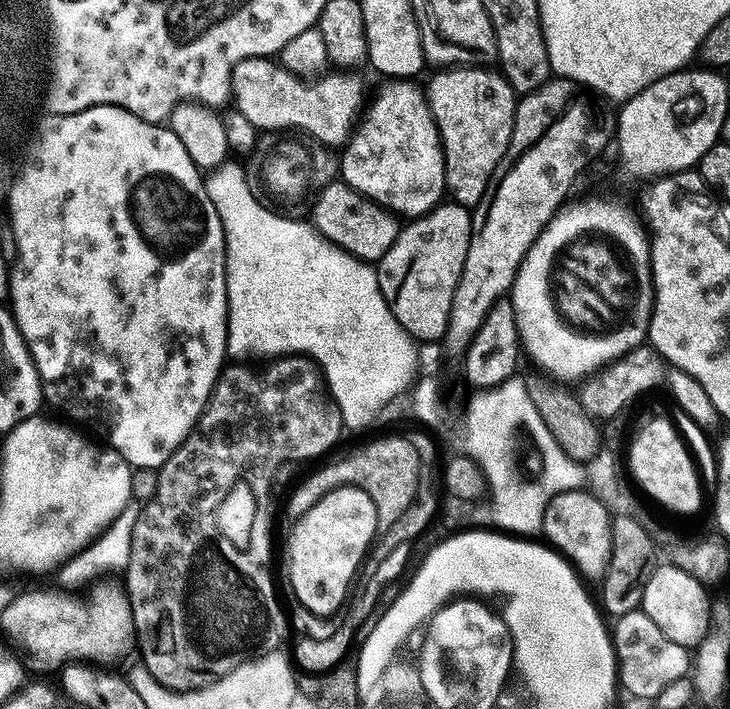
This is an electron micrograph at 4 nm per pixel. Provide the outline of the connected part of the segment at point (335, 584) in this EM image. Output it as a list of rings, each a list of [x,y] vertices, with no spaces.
[[[343,484],[340,488],[334,488],[328,491],[326,495],[322,497],[318,502],[314,502],[312,506],[300,518],[294,521],[291,525],[292,533],[288,536],[288,580],[292,583],[292,592],[296,595],[296,604],[301,608],[305,608],[309,614],[313,617],[319,618],[324,611],[328,608],[336,608],[336,600],[338,599],[341,592],[344,591],[345,581],[355,581],[357,579],[358,569],[363,565],[366,559],[366,553],[369,551],[372,539],[376,536],[376,531],[378,531],[378,525],[376,522],[376,511],[374,510],[374,502],[370,502],[370,494],[366,494],[362,490],[358,490],[354,486],[349,484]]]

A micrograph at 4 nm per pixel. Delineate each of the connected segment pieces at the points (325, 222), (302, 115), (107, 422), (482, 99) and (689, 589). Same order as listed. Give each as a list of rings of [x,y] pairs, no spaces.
[[[343,182],[325,185],[315,197],[314,203],[316,210],[312,212],[312,220],[316,229],[327,240],[332,240],[341,248],[347,248],[361,260],[379,262],[398,238],[402,227],[401,221],[387,208],[381,208],[379,204]]]
[[[248,56],[232,68],[230,96],[233,101],[236,99],[236,108],[249,120],[248,124],[256,130],[301,128],[317,136],[316,140],[321,145],[346,145],[362,108],[359,82],[350,74],[325,74],[315,82],[308,83],[290,74],[287,67],[276,62],[266,56]]]
[[[99,104],[93,108],[84,108],[80,112],[53,115],[50,123],[44,124],[44,128],[40,128],[40,136],[36,136],[36,140],[32,140],[32,148],[28,148],[28,160],[24,163],[24,172],[20,172],[20,177],[16,179],[16,188],[12,188],[10,202],[12,220],[7,227],[12,232],[13,242],[16,243],[13,245],[18,254],[18,262],[16,263],[16,276],[8,276],[6,296],[8,300],[12,299],[12,304],[10,303],[12,318],[16,322],[16,330],[20,334],[21,340],[24,341],[25,348],[28,349],[30,363],[36,369],[37,376],[40,377],[43,399],[47,403],[49,400],[54,407],[61,408],[66,415],[73,416],[76,420],[88,420],[92,416],[93,422],[98,427],[108,431],[107,443],[110,447],[136,470],[140,470],[140,468],[160,469],[170,458],[170,454],[174,454],[176,447],[191,434],[192,427],[200,421],[204,407],[212,397],[212,388],[216,385],[216,380],[225,367],[224,355],[229,355],[230,352],[228,347],[228,291],[226,290],[226,270],[224,269],[224,231],[222,230],[222,222],[218,218],[218,210],[214,210],[214,202],[210,202],[210,194],[206,194],[204,182],[205,177],[202,175],[201,169],[196,167],[190,154],[186,154],[186,146],[182,146],[182,142],[178,142],[171,127],[165,126],[163,123],[151,124],[143,120],[141,116],[136,116],[133,112],[128,112],[113,104]]]
[[[452,66],[447,70],[433,71],[436,73],[433,74],[432,81],[426,84],[432,113],[440,131],[440,141],[444,147],[444,182],[447,191],[455,203],[469,210],[476,207],[488,184],[493,183],[497,168],[505,159],[507,148],[511,144],[511,131],[514,130],[518,93],[503,75],[492,71],[494,70],[483,70],[478,66]]]
[[[667,562],[661,564],[661,568],[660,565],[653,567],[652,576],[646,582],[642,610],[653,620],[654,626],[658,626],[658,630],[670,638],[670,642],[696,650],[710,636],[708,623],[712,620],[712,608],[708,605],[709,589],[681,568]]]

